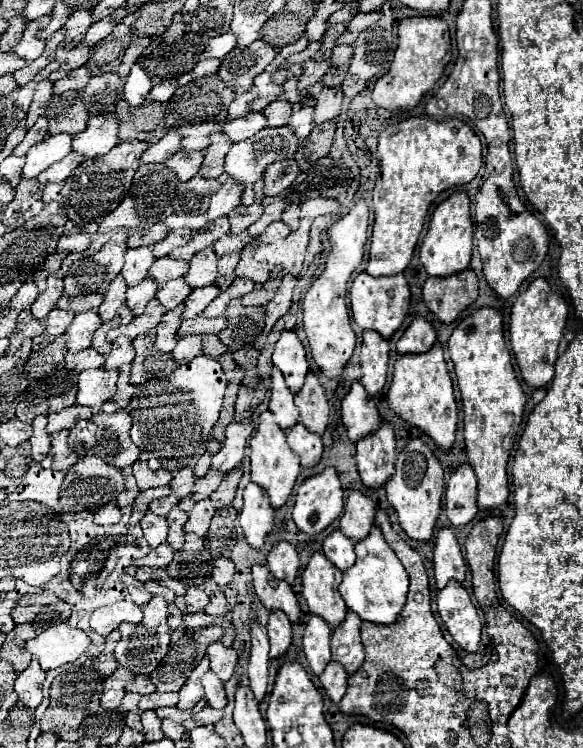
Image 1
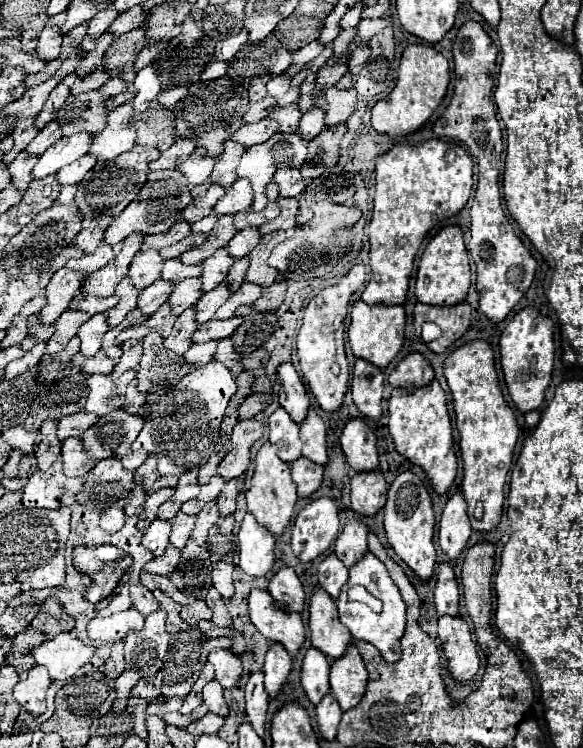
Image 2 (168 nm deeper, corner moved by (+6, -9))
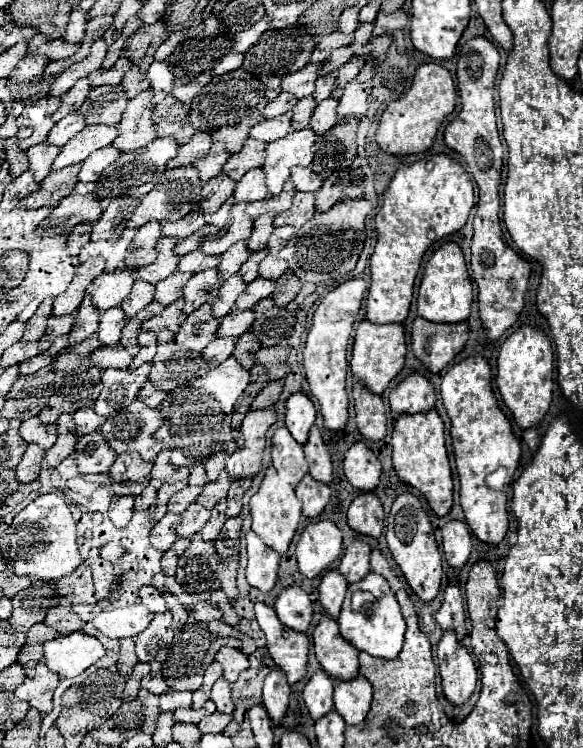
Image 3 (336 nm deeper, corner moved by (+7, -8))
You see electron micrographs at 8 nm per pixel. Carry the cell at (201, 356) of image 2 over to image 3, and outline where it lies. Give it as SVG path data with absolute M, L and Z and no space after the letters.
M215 339L213 343L209 343L209 347L205 349L205 361L213 367L217 367L221 361L225 361L227 357L231 357L233 349L237 345L237 339Z

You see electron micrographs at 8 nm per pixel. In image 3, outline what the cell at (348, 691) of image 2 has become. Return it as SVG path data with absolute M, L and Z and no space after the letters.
M361 675L353 679L353 683L337 683L335 687L335 711L345 719L347 725L357 725L361 723L371 705L371 695L373 689Z

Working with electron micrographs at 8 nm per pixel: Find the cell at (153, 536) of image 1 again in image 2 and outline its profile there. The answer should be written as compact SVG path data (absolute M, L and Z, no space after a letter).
M154 520L142 536L142 546L146 546L154 556L162 556L168 546L170 524L166 520Z

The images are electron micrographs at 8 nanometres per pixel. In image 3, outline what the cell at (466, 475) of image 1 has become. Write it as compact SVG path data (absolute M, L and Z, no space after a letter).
M449 521L443 527L443 553L451 567L463 567L471 555L471 535L463 521Z

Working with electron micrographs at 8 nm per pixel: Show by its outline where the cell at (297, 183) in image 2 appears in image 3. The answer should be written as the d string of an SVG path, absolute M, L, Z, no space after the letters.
M293 167L291 179L293 179L297 191L311 191L311 193L315 193L323 185L323 177L319 173L315 173L313 169L309 169L309 167Z

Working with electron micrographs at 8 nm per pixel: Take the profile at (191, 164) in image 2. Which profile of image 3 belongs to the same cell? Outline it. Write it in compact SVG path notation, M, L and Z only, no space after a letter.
M215 141L209 155L201 161L195 163L195 167L199 169L199 175L201 175L201 181L207 183L209 179L213 179L225 165L225 161L231 157L231 153L225 149L225 145L221 141Z

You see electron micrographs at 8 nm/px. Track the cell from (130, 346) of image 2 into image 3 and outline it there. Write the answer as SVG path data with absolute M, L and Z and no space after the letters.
M141 331L139 335L139 343L141 343L141 351L133 357L133 363L131 363L131 371L135 371L137 367L141 367L143 363L151 361L155 357L155 351L157 351L157 335L151 333L151 331Z

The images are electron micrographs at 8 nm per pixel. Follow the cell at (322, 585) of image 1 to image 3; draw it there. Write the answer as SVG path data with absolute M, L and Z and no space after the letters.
M323 615L313 631L313 649L323 671L337 681L351 681L359 675L359 651L349 647L337 631L337 621Z

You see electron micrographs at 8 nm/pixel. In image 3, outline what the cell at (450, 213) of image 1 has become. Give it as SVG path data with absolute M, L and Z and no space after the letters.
M445 243L431 255L425 267L425 275L421 279L417 297L417 313L419 317L433 323L461 323L469 319L471 303L473 303L473 287L467 273L465 257L457 243Z

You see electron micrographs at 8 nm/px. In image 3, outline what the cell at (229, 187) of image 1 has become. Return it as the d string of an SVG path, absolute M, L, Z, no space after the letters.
M251 169L243 175L243 179L239 179L235 193L233 193L233 201L235 203L251 203L251 201L259 201L259 199L267 199L269 191L265 185L265 173L263 169Z

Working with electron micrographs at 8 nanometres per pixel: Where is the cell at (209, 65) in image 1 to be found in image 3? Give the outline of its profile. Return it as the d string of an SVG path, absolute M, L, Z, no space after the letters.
M229 51L225 55L225 59L221 59L221 63L215 63L215 67L209 73L211 73L211 77L219 77L219 75L225 75L229 71L235 71L237 67L241 67L241 63L245 63L245 53Z

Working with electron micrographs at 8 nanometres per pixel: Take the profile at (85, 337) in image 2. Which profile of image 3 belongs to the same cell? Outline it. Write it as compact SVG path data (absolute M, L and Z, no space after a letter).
M113 307L101 313L101 323L99 323L99 341L103 345L113 345L121 339L121 331L123 327L129 323L129 317L125 315L125 311L121 307Z

